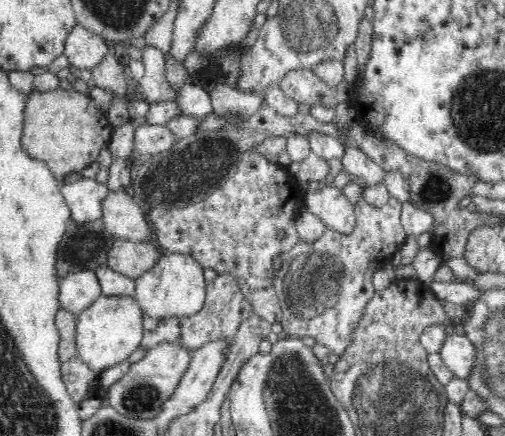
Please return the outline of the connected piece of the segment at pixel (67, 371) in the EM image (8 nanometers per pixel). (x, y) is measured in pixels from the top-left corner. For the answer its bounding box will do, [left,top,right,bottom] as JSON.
[61,355,99,403]

